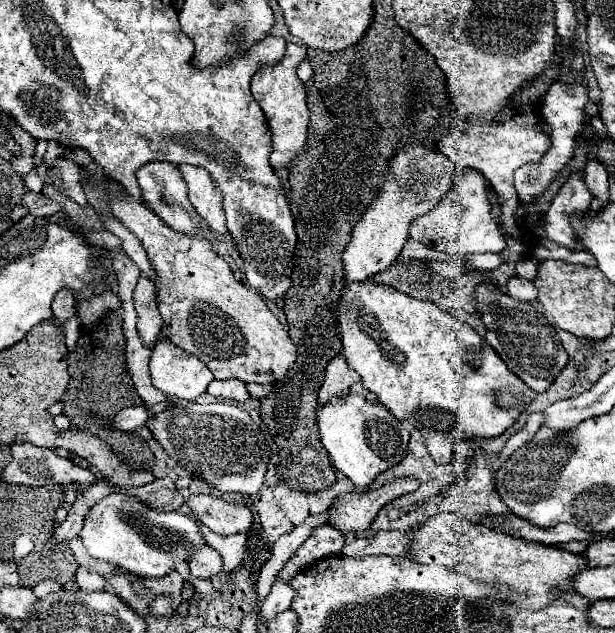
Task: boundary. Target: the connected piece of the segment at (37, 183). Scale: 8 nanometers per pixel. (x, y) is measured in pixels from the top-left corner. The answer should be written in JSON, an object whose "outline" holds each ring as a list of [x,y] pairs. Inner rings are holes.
{"outline":[[[33,168],[23,180],[25,180],[25,186],[27,186],[31,192],[41,192],[43,186],[45,186],[45,184],[43,184],[43,178],[41,178],[39,172],[37,172],[37,168]]]}

